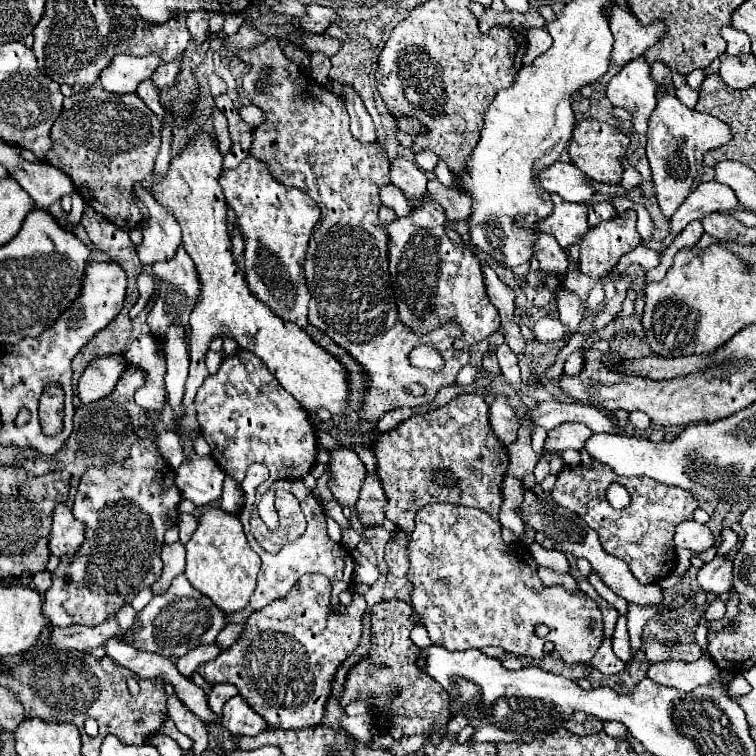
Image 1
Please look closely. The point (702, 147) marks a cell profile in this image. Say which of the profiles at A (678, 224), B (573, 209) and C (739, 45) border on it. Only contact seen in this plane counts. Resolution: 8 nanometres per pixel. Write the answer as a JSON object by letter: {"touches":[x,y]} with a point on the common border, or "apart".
{"A":{"touches":[685,200]},"B":"apart","C":"apart"}

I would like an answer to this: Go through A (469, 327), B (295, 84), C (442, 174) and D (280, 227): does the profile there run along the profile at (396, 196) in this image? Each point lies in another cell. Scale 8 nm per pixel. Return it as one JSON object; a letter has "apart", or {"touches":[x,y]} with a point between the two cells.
{"A":{"touches":[404,215]},"B":{"touches":[379,192]},"C":"apart","D":"apart"}

